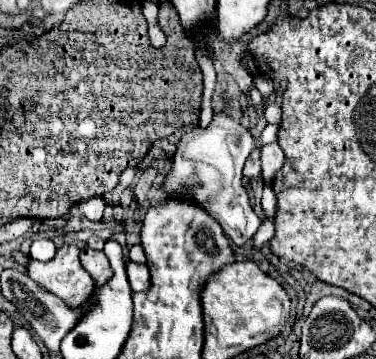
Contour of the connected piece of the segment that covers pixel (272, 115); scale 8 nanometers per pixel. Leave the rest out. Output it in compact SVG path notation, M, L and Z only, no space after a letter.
M273 102L273 104L267 104L263 116L265 116L265 120L267 120L269 124L279 124L279 122L281 122L281 106L275 104L275 102Z

